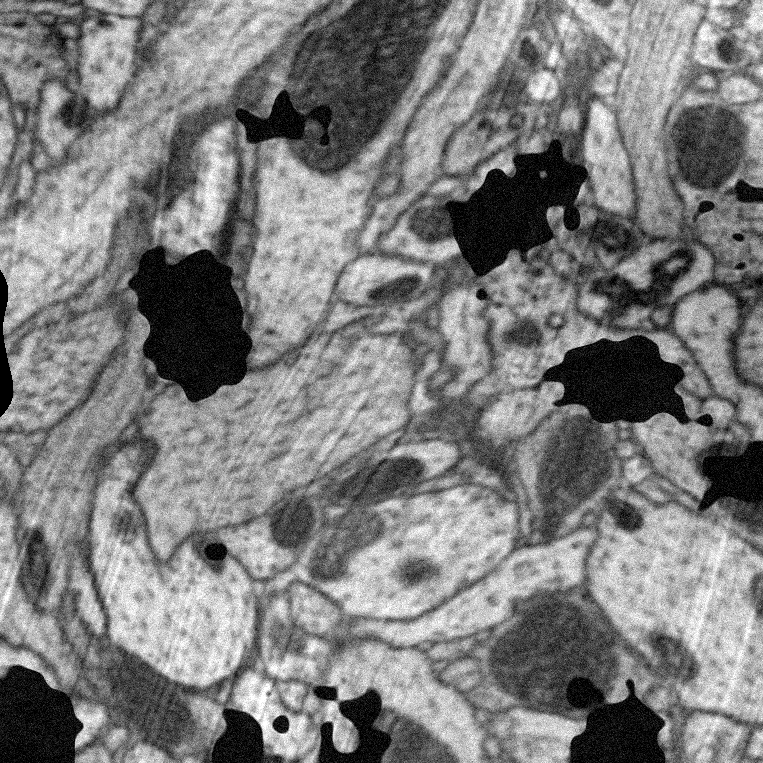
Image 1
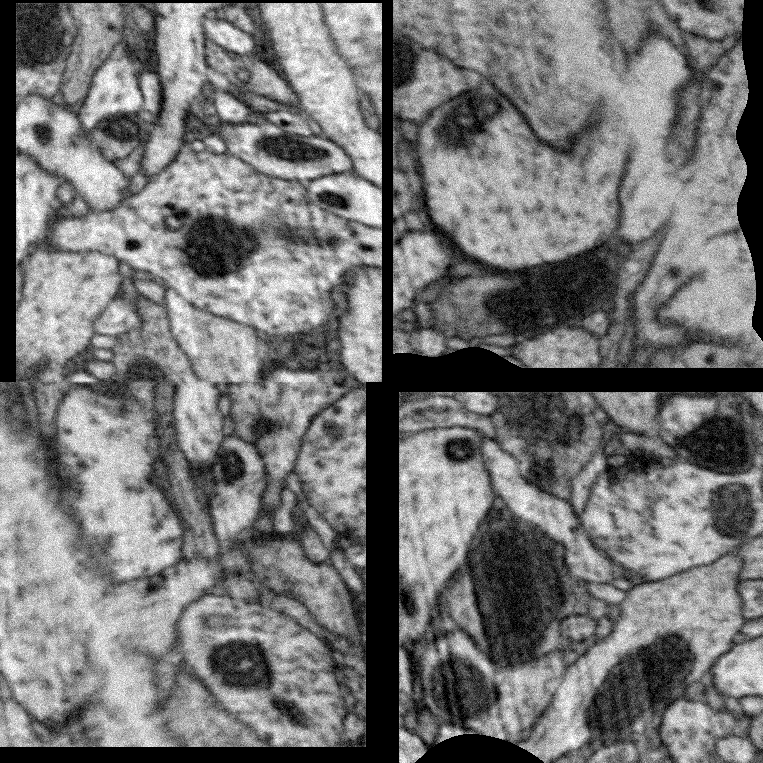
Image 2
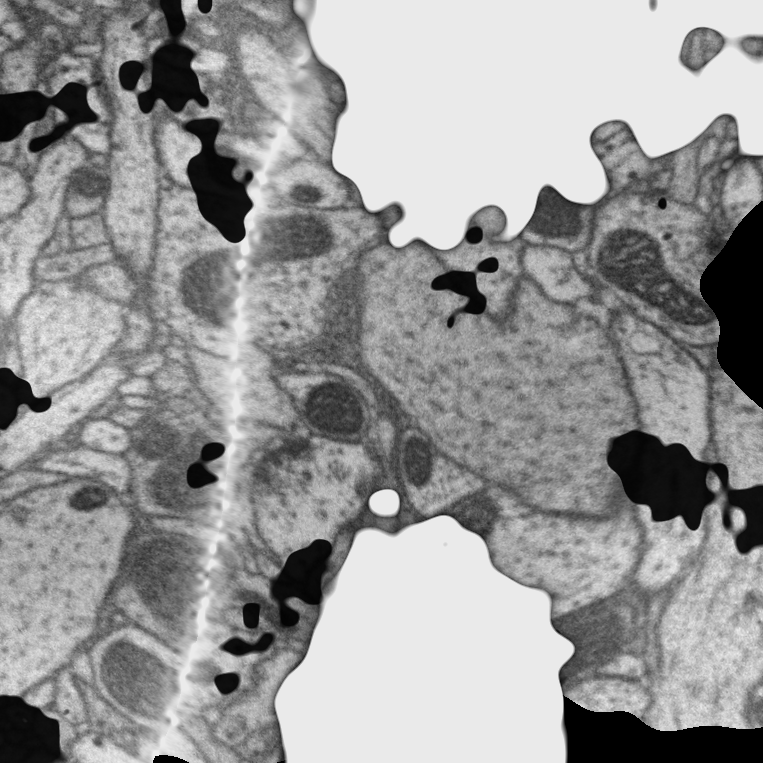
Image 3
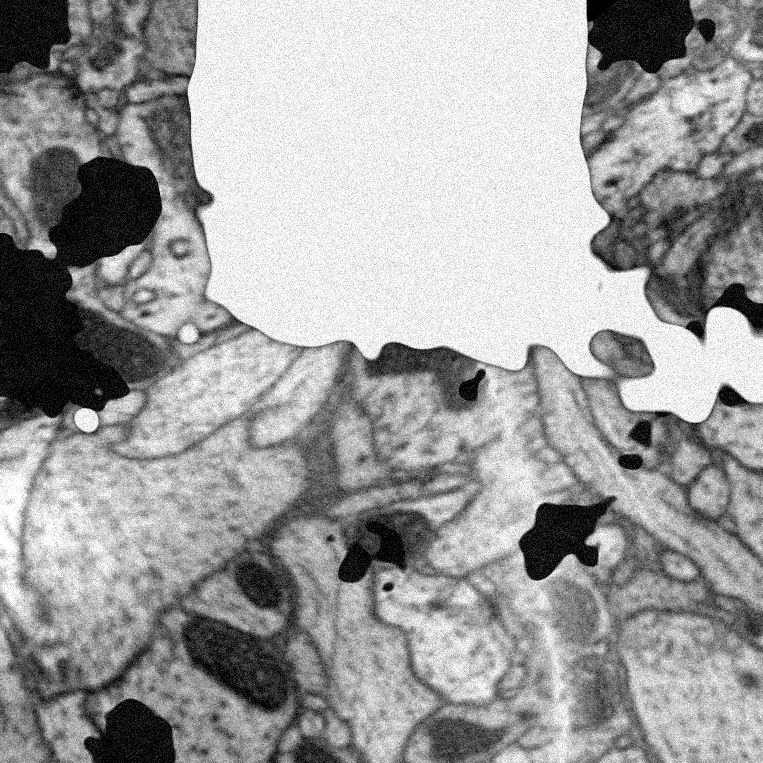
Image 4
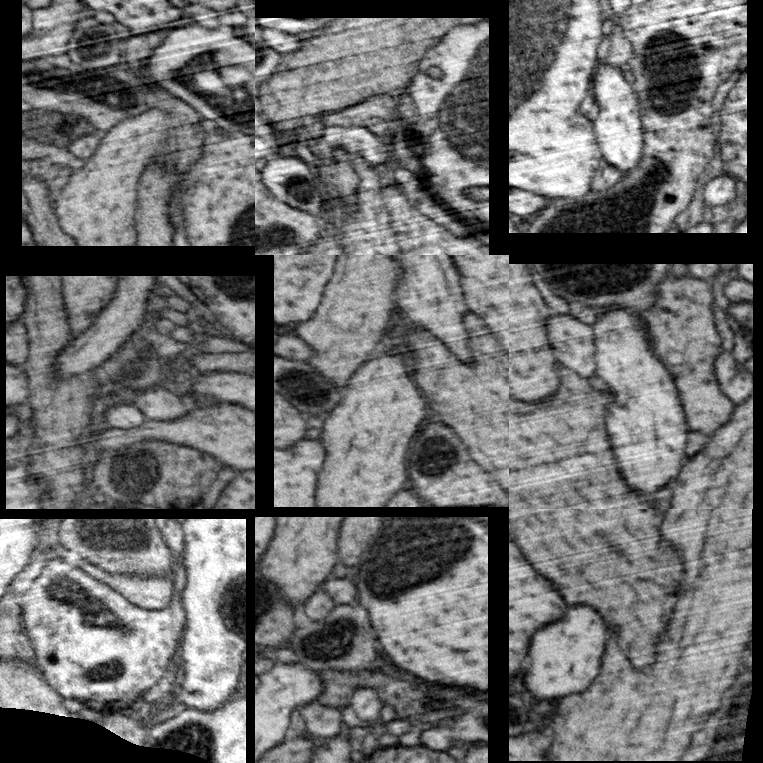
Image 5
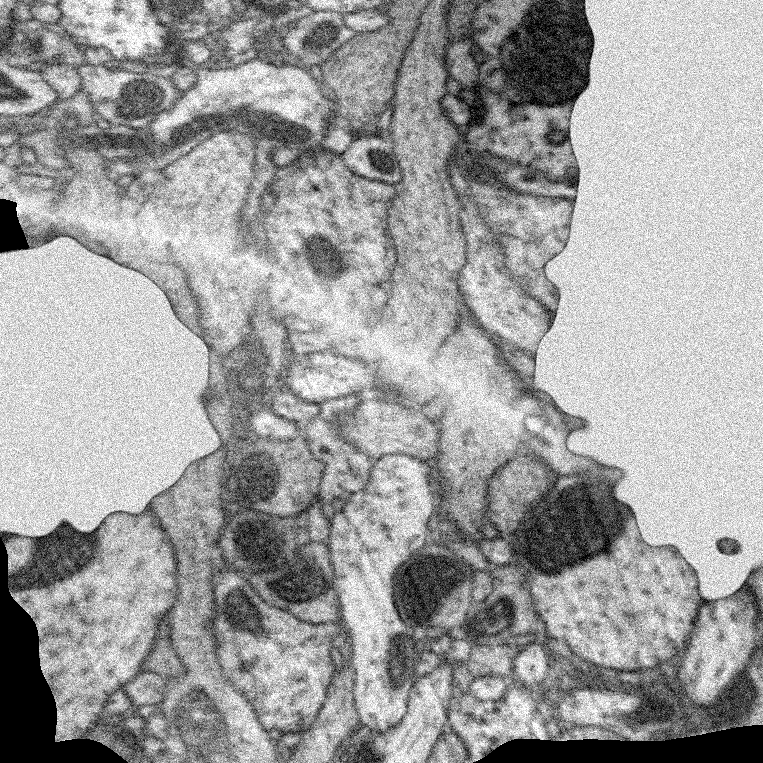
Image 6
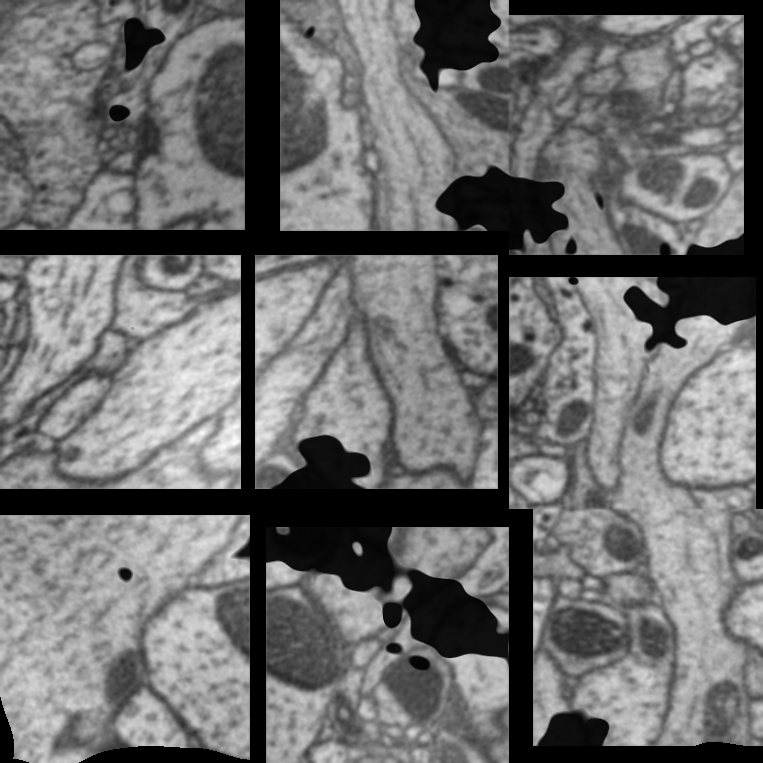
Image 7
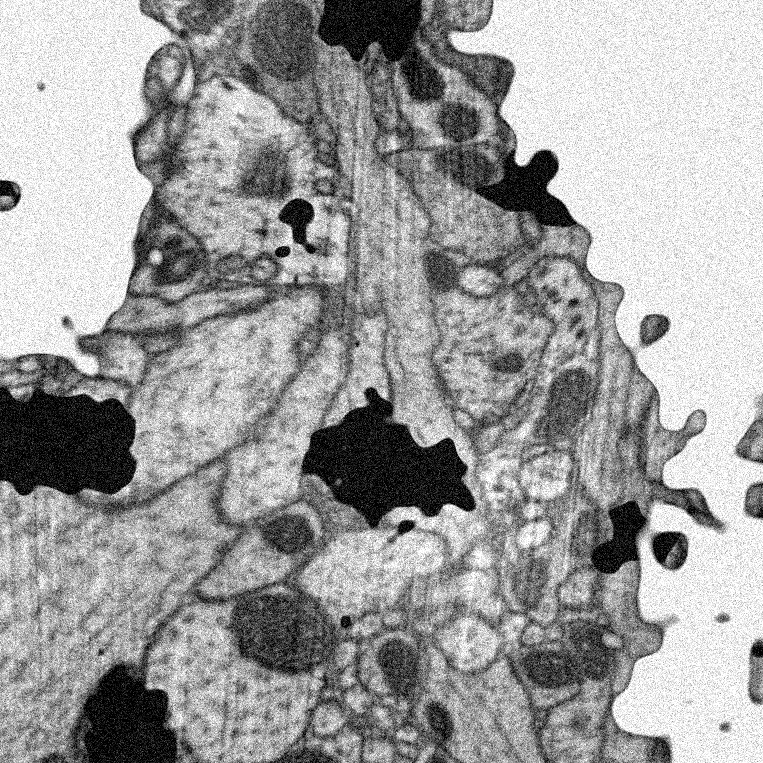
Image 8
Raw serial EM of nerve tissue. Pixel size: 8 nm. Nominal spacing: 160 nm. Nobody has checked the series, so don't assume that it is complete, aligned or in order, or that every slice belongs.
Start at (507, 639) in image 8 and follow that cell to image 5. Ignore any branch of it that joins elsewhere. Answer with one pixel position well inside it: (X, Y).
(237, 527)

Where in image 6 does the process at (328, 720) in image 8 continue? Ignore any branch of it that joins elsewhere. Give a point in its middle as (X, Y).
(531, 668)

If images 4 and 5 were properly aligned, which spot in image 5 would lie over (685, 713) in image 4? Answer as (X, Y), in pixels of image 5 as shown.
(4, 533)

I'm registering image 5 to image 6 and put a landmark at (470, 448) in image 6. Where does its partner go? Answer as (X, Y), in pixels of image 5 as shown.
(351, 465)

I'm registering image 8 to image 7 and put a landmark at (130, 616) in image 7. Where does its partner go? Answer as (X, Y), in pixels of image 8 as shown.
(127, 622)

